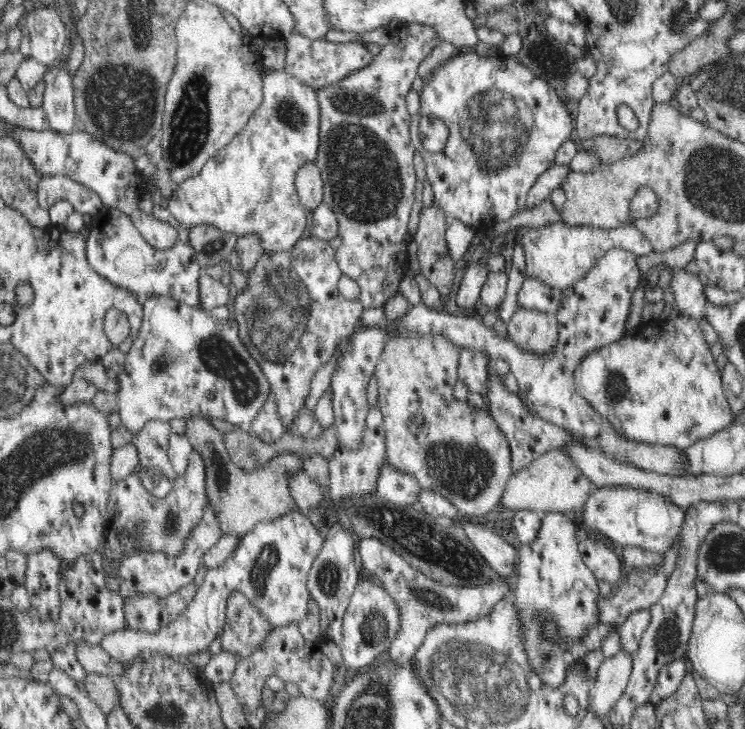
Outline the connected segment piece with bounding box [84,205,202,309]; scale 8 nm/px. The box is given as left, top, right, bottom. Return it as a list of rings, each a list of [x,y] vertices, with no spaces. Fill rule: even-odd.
[[[165,205],[154,206],[153,217],[178,231],[174,247],[164,250],[153,248],[136,230],[130,217],[118,210],[106,210],[104,220],[98,226],[100,232],[96,232],[100,238],[96,242],[84,243],[90,268],[112,284],[131,292],[140,302],[150,296],[170,296],[201,309],[198,280],[202,267],[198,265],[194,247],[190,245],[189,230],[172,216]]]

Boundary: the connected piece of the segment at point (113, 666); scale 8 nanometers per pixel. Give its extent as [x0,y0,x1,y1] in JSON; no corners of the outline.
[76,640,130,680]

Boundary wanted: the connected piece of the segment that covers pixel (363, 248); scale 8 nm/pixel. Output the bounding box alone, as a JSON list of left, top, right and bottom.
[315,23,441,309]

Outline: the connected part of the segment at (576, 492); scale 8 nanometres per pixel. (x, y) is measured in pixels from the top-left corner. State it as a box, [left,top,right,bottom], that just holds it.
[501,449,592,514]

